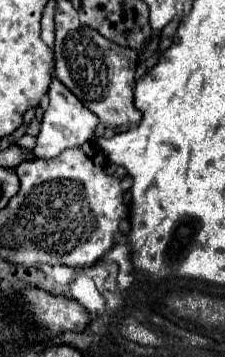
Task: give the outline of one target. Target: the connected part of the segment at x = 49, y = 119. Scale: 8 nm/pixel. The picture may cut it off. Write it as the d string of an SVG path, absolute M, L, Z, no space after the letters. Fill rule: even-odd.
M58 79L52 81L50 89L48 89L48 97L50 97L50 103L44 111L44 119L42 119L42 129L40 129L40 135L38 135L38 143L36 147L32 149L36 157L56 157L60 155L64 149L68 147L82 147L84 143L90 143L94 141L94 129L98 127L98 119L96 115L92 115L92 111L88 111L80 99L76 99Z

